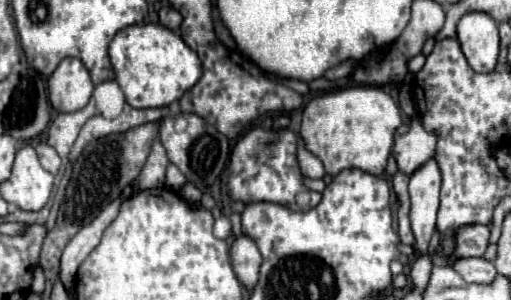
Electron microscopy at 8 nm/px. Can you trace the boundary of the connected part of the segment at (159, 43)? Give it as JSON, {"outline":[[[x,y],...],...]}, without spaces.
{"outline":[[[136,24],[120,30],[110,42],[110,60],[116,82],[132,108],[162,108],[178,100],[202,76],[198,54],[162,24]]]}

